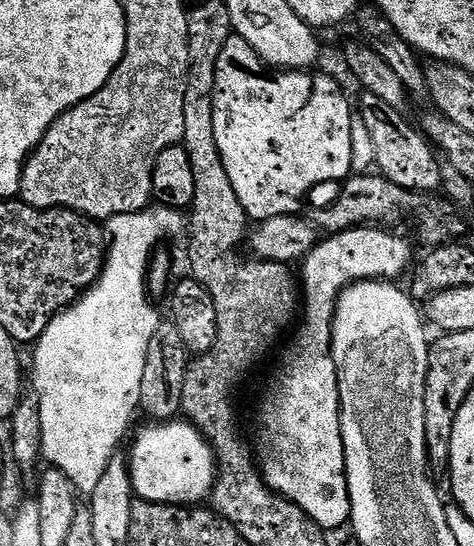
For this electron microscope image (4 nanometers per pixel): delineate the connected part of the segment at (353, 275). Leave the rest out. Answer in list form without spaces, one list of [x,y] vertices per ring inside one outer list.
[[[382,226],[335,232],[319,239],[315,248],[301,261],[300,288],[304,293],[304,311],[297,325],[298,333],[282,356],[282,365],[266,396],[266,409],[254,424],[252,444],[262,479],[273,492],[292,501],[324,530],[345,529],[350,523],[342,407],[336,362],[330,353],[334,311],[342,289],[351,284],[360,280],[394,282],[399,279],[397,276],[405,274],[406,267],[408,272],[415,259],[414,252],[409,242],[394,232],[397,231]]]

